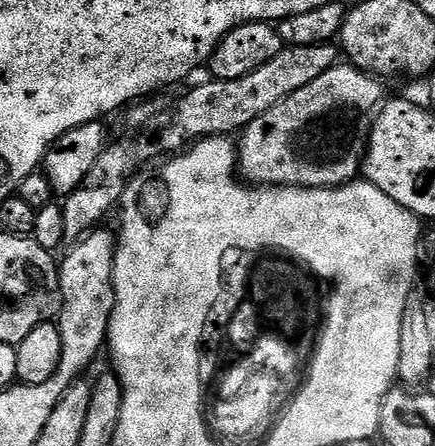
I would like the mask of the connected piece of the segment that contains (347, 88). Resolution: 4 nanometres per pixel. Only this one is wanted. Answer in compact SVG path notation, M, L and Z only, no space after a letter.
M352 65L327 69L323 77L311 81L311 85L303 85L299 93L291 93L291 97L279 101L275 109L267 109L263 117L255 117L240 132L236 144L240 178L246 184L262 187L339 187L356 180L363 167L373 120L386 98L384 86L380 78L366 75Z

